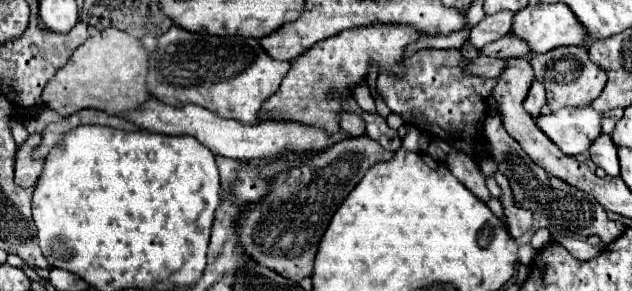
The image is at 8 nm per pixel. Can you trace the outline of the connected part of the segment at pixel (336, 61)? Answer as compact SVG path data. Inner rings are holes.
M368 26L368 28L352 28L344 30L320 44L312 46L306 54L298 56L292 62L290 72L284 76L278 92L266 100L264 104L264 118L286 118L304 124L324 126L328 132L338 130L338 112L340 102L328 98L330 88L338 88L340 92L350 92L348 86L362 82L366 78L366 70L370 62L378 62L380 68L400 74L402 52L408 44L416 42L420 34L410 26Z

